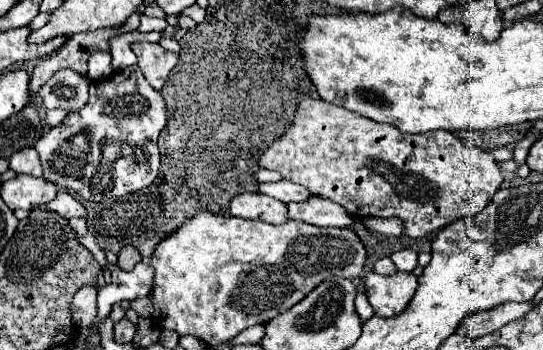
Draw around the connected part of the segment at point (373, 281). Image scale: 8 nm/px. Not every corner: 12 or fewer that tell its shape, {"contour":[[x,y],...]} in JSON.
{"contour":[[413,273],[365,275],[377,317],[399,315],[417,289]]}

